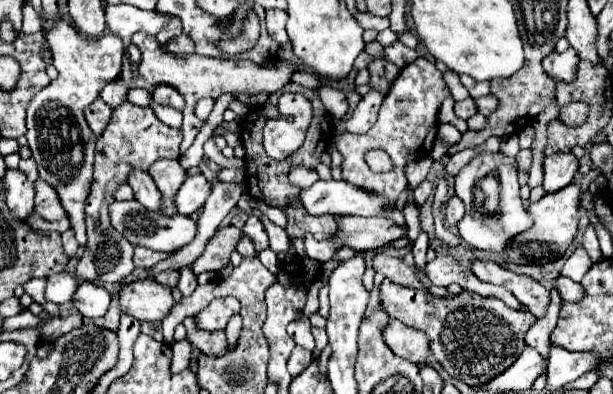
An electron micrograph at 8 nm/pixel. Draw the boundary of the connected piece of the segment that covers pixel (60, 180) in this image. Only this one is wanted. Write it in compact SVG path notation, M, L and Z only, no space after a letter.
M58 18L54 22L46 40L52 52L52 64L58 68L60 76L44 90L40 90L26 108L26 138L32 158L38 164L40 178L58 192L62 206L70 216L76 240L80 246L86 246L84 202L92 184L96 136L84 120L84 108L98 98L100 90L108 82L120 76L124 46L122 40L114 34L102 34L102 38L86 38L78 34L78 30L66 18Z

